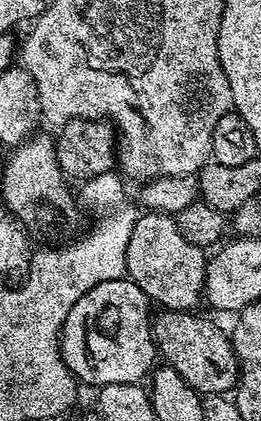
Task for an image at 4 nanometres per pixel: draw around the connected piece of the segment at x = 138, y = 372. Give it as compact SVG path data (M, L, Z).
M129 278L103 281L95 285L67 313L67 321L61 330L61 356L67 369L82 384L90 383L93 389L106 387L109 383L141 383L154 370L159 359L157 342L153 340L153 324L149 315L151 301Z

